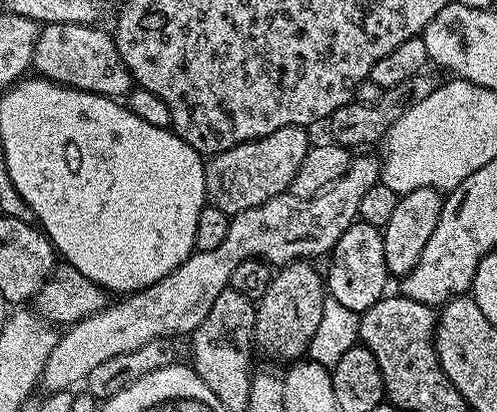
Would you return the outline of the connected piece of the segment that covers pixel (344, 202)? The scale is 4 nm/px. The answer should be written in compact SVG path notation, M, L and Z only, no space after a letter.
M362 153L359 157L351 158L350 168L344 172L334 183L331 183L325 191L322 191L318 195L313 195L311 199L301 199L292 194L277 195L272 197L268 201L264 201L264 205L256 205L252 209L244 209L244 213L233 216L228 225L228 234L224 237L224 241L217 249L208 249L207 251L195 250L193 255L186 258L176 269L172 269L172 273L168 273L168 277L164 277L160 281L156 281L152 285L148 285L143 291L129 292L119 303L112 303L104 309L92 313L92 317L84 317L78 323L71 323L59 334L56 341L56 349L52 349L52 353L48 353L48 361L44 361L44 369L42 370L42 377L40 380L40 387L43 388L43 392L49 393L51 391L68 391L77 388L87 377L88 373L92 373L92 369L96 369L96 365L100 365L104 361L108 361L112 357L120 357L120 353L132 353L132 349L140 349L140 345L148 345L148 341L154 341L156 339L170 339L175 337L174 335L183 335L183 337L189 336L200 325L200 321L204 317L208 317L208 309L212 309L212 301L216 301L216 297L220 297L220 293L229 284L232 277L232 269L236 269L236 265L240 265L240 261L246 261L248 259L261 259L271 265L285 265L287 263L295 263L297 259L304 259L307 261L313 260L313 255L325 256L327 253L333 251L336 241L340 241L340 237L344 233L344 229L348 229L358 219L358 210L360 209L360 201L364 198L364 193L368 193L368 189L372 189L372 185L376 185L380 182L380 176L382 173L382 165L377 154L366 155L370 153Z

